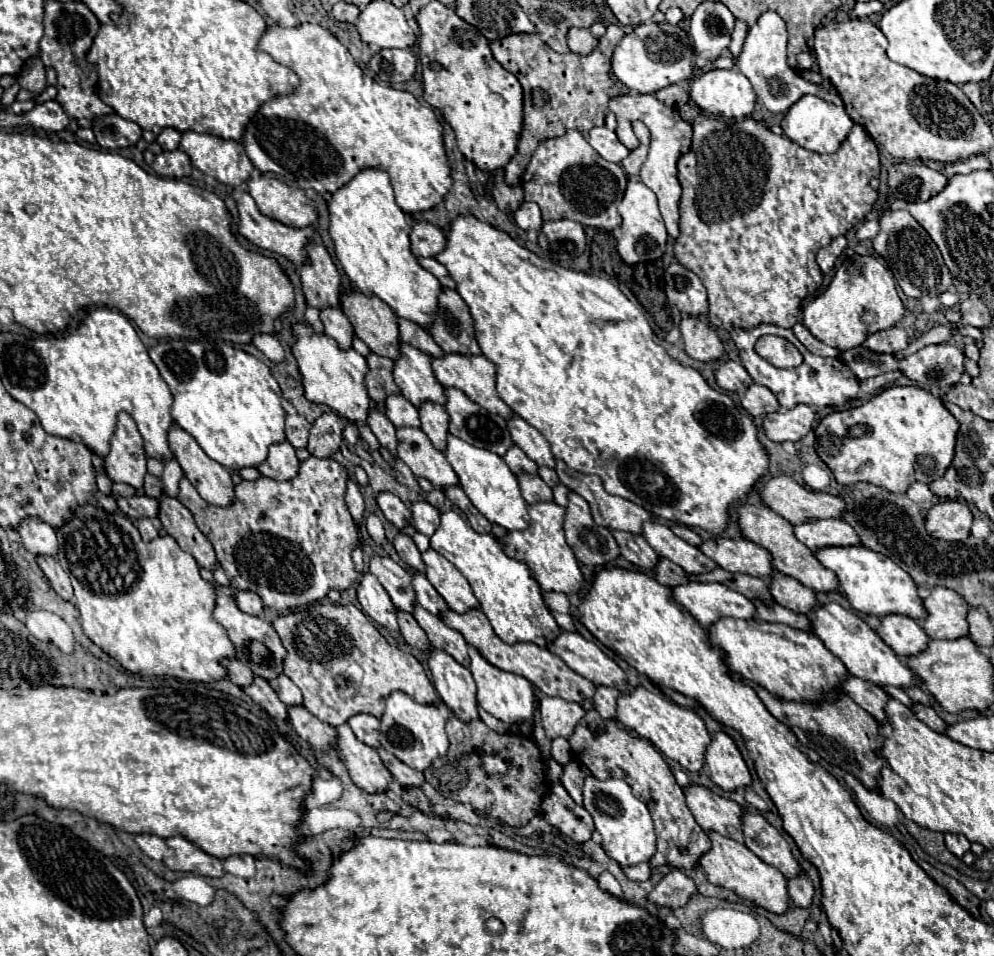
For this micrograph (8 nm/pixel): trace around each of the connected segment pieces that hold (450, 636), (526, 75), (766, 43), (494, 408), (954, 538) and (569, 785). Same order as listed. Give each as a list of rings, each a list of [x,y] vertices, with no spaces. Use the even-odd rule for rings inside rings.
[[[418,602],[414,604],[414,610],[412,610],[412,616],[416,618],[418,626],[426,632],[430,644],[438,650],[444,650],[448,652],[450,656],[454,656],[460,664],[468,666],[470,664],[470,658],[468,658],[468,644],[466,640],[462,638],[460,632],[448,628],[438,616],[430,614],[428,610],[424,610]]]
[[[610,24],[606,34],[598,40],[594,52],[586,56],[574,52],[558,54],[536,34],[510,34],[490,44],[494,58],[508,72],[512,72],[524,88],[524,124],[518,148],[504,166],[508,186],[520,184],[534,150],[542,140],[562,136],[566,130],[578,130],[586,138],[594,126],[604,124],[604,116],[608,114],[608,100],[620,94],[610,72],[610,58],[622,36],[624,30],[616,24]]]
[[[766,12],[766,14],[762,14],[756,20],[756,24],[750,28],[750,32],[748,32],[748,36],[744,40],[742,52],[734,58],[734,68],[740,70],[752,82],[758,100],[772,114],[786,112],[804,94],[816,94],[816,96],[822,96],[828,102],[842,104],[838,94],[836,96],[834,94],[826,94],[822,90],[822,86],[806,82],[796,70],[792,70],[786,64],[786,22],[782,22],[782,18],[776,12]]]
[[[448,352],[440,358],[430,358],[430,360],[432,360],[434,376],[442,386],[454,386],[454,388],[462,390],[470,400],[474,400],[476,404],[480,404],[488,412],[500,414],[502,418],[508,418],[512,414],[512,410],[500,400],[500,396],[496,392],[496,368],[486,356],[468,356],[468,354]]]
[[[940,502],[928,510],[926,530],[932,538],[948,542],[964,542],[970,536],[972,512],[960,502]]]
[[[574,760],[564,764],[562,768],[564,770],[562,770],[560,782],[564,784],[564,788],[568,790],[572,800],[576,804],[582,804],[582,786],[584,786],[584,778],[590,776],[590,770],[586,770],[586,766],[582,766],[580,762],[574,762]]]

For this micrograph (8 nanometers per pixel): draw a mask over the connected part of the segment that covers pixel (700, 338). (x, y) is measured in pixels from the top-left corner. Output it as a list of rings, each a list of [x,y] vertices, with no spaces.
[[[684,316],[680,322],[680,332],[682,332],[684,346],[686,346],[686,354],[690,358],[710,362],[722,356],[724,350],[722,350],[722,342],[718,334],[700,318]]]

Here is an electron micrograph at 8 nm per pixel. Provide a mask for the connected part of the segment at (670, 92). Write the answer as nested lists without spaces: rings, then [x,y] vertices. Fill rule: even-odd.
[[[672,84],[672,86],[666,86],[662,90],[658,90],[654,94],[658,100],[662,100],[666,106],[682,106],[688,102],[688,90],[682,86],[682,84]]]

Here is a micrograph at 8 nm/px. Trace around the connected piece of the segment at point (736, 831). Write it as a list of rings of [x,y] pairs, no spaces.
[[[700,784],[686,786],[684,796],[690,812],[704,830],[716,830],[722,836],[744,842],[741,829],[742,808],[734,800],[718,796]]]

